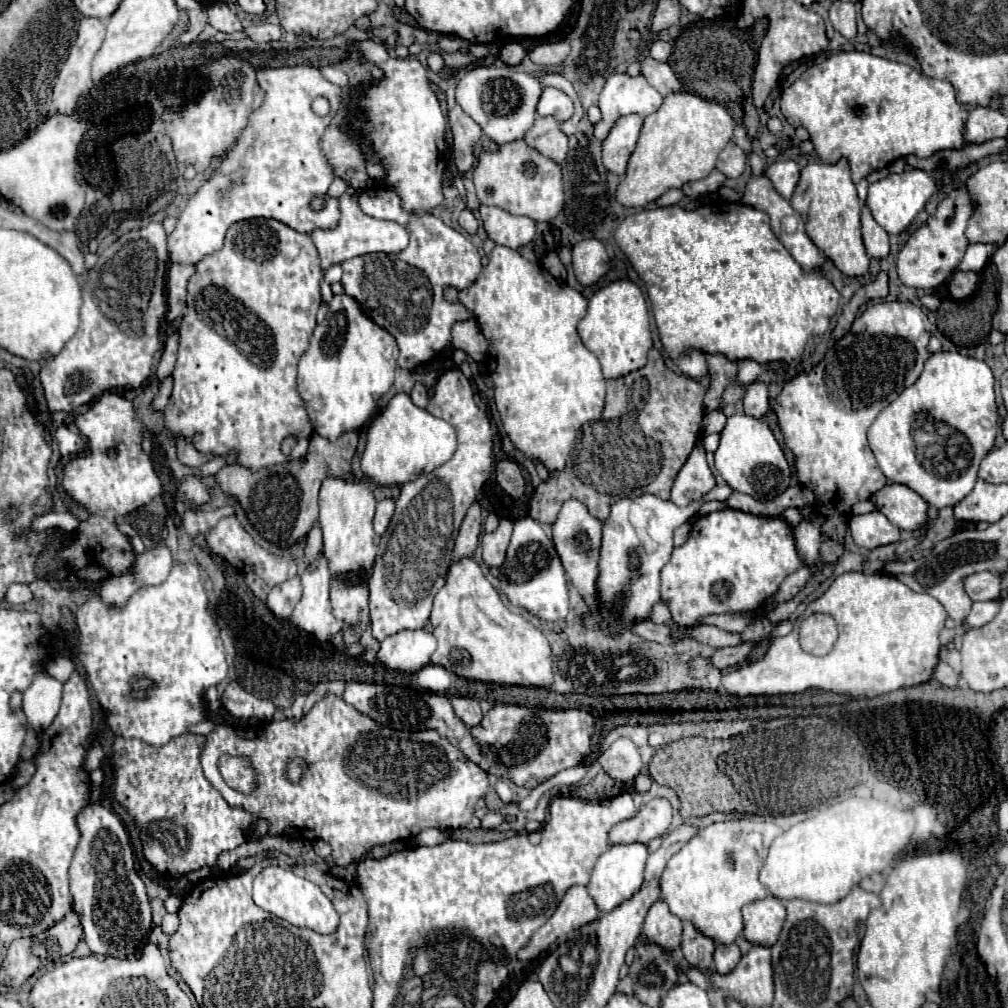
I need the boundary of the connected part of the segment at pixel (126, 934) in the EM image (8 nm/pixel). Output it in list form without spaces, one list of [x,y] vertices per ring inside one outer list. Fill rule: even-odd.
[[[87,804],[77,814],[75,822],[81,832],[81,840],[69,868],[69,882],[73,908],[77,910],[85,930],[83,940],[95,954],[119,958],[133,956],[139,942],[143,942],[151,932],[151,906],[147,900],[147,888],[135,872],[133,850],[123,822],[115,812],[101,804]]]

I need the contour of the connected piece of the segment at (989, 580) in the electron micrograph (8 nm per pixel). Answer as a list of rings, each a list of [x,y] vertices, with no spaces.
[[[977,572],[963,580],[965,592],[973,602],[987,602],[999,598],[999,578],[991,572]]]

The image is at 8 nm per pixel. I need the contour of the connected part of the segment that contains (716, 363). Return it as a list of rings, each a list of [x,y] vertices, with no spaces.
[[[705,354],[709,368],[709,390],[705,394],[705,410],[717,410],[721,404],[723,390],[737,378],[737,362],[725,358],[723,354]]]

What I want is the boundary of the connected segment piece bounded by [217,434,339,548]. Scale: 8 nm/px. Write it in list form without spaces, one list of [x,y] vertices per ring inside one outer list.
[[[313,434],[309,440],[309,450],[305,458],[261,468],[257,472],[251,472],[249,468],[241,464],[231,464],[217,472],[217,482],[225,492],[233,494],[241,502],[253,526],[267,540],[275,542],[281,548],[289,548],[299,538],[303,538],[311,530],[313,522],[317,520],[319,486],[329,474],[339,474],[339,472],[333,472],[333,468],[337,468],[339,464],[337,456],[339,456],[337,448],[327,438]]]

